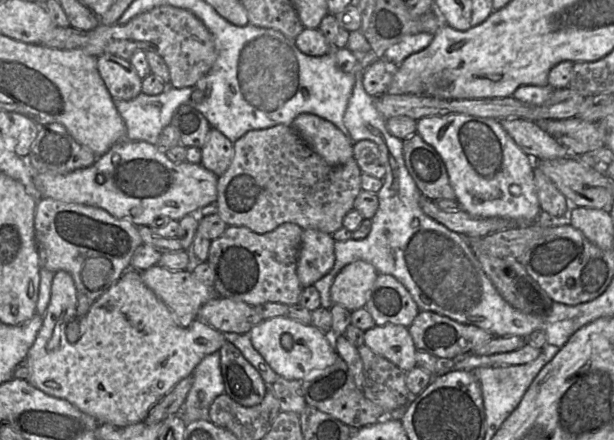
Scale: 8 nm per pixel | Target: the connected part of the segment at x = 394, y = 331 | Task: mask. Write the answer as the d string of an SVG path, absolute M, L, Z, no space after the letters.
M375 325L364 332L364 344L406 373L417 366L417 349L405 326Z

